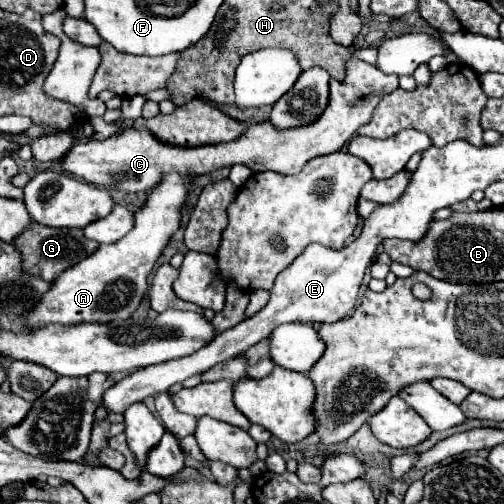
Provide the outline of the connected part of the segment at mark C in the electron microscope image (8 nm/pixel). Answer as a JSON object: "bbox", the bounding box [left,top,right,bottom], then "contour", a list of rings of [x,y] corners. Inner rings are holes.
{"bbox":[60,58,398,194],"contour":[[[358,58],[348,60],[346,64],[346,78],[342,82],[330,80],[330,96],[326,110],[306,126],[296,128],[274,128],[270,122],[262,122],[250,126],[240,138],[224,144],[214,146],[198,146],[198,148],[166,148],[166,144],[158,144],[154,136],[146,130],[124,128],[122,132],[110,138],[90,138],[90,140],[76,140],[74,148],[60,158],[62,170],[84,178],[94,186],[114,188],[122,194],[128,192],[144,192],[158,184],[164,172],[194,172],[206,174],[214,168],[244,164],[254,172],[274,170],[280,174],[294,174],[300,172],[306,160],[312,160],[320,154],[332,154],[344,148],[360,126],[370,122],[370,116],[378,104],[378,100],[398,88],[398,76],[384,74],[378,66],[362,62]]]}

